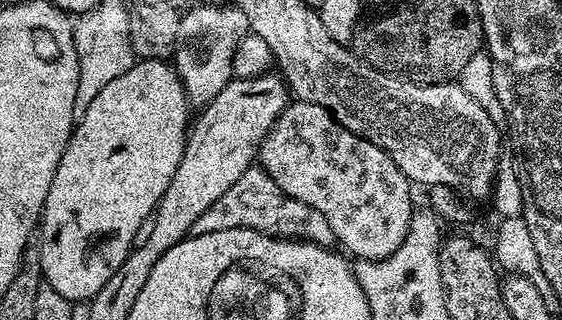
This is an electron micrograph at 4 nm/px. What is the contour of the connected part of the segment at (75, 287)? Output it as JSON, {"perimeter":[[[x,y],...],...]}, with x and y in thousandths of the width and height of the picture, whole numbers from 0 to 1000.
{"perimeter":[[[269,178],[251,181],[237,197],[231,216],[224,216],[224,228],[217,228],[217,241],[203,241],[203,253],[196,253],[196,266],[189,266],[189,278],[181,278],[181,291],[174,291],[174,303],[167,303],[167,316],[160,316],[153,353],[146,353],[146,366],[133,375],[128,425],[110,478],[110,503],[103,503],[96,566],[89,566],[89,603],[82,603],[78,666],[68,700],[71,856],[84,894],[94,897],[103,916],[110,916],[110,928],[117,928],[125,941],[160,941],[176,916],[181,891],[189,891],[189,878],[196,878],[196,866],[203,866],[203,853],[217,828],[217,816],[224,816],[224,803],[235,788],[253,713],[269,688],[278,644],[285,634],[288,603],[295,603],[295,578],[302,578],[302,553],[310,553],[310,528],[317,528],[317,503],[327,475],[327,447],[335,438],[338,406],[335,347],[338,350],[335,294],[311,206],[304,194]]]}

